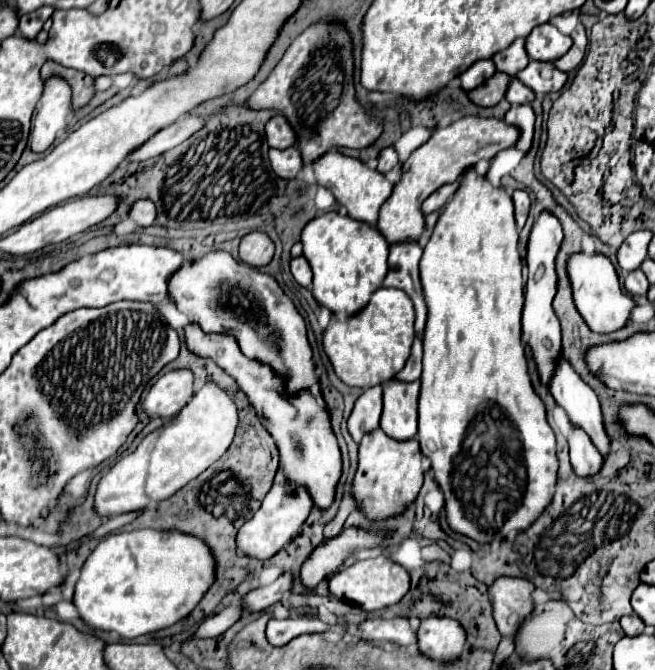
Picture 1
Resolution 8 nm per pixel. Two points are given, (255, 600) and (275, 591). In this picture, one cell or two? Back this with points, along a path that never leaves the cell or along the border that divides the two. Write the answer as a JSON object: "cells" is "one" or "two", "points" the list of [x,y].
{"cells":"one","points":[[265,592]]}

